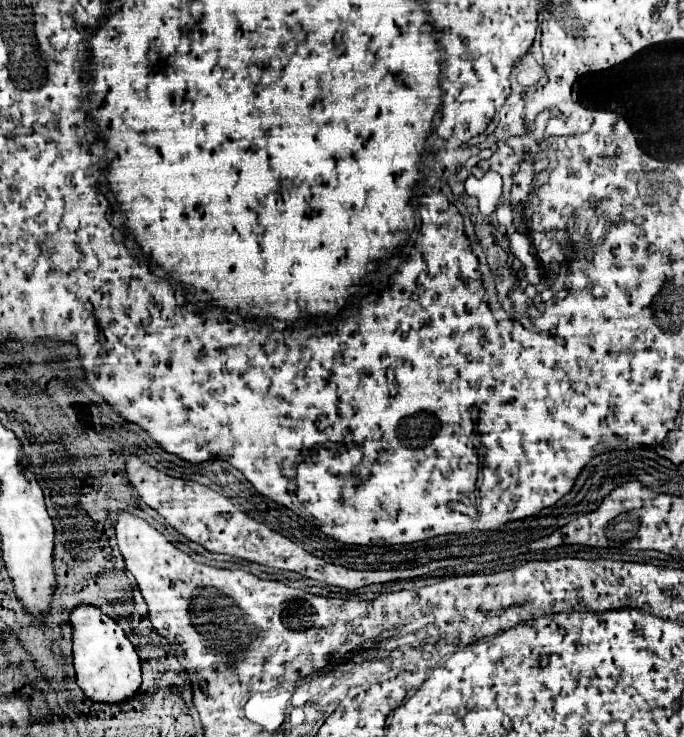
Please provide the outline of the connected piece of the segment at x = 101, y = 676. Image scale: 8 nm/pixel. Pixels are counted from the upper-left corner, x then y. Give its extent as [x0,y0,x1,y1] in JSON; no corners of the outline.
[69,604,141,702]

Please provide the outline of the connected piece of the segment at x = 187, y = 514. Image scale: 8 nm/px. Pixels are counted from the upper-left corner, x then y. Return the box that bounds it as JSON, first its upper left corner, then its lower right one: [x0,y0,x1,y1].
[125,454,375,590]

